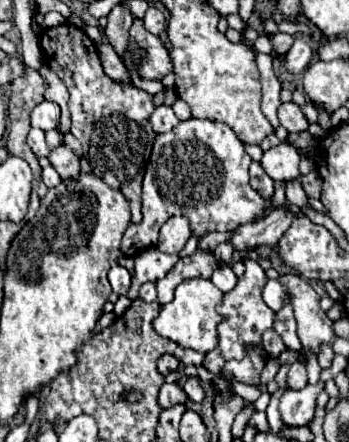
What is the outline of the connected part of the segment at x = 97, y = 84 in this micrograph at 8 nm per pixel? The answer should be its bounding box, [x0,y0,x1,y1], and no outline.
[40,23,156,223]

